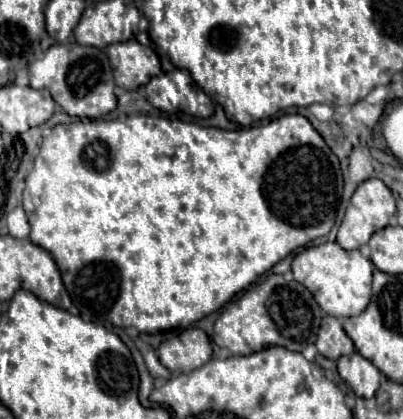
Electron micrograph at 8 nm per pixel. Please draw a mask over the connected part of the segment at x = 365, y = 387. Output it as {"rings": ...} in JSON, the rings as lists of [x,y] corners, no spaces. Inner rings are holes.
{"rings":[[[359,353],[341,357],[337,361],[337,371],[339,371],[341,379],[347,385],[351,385],[351,389],[355,391],[357,397],[371,399],[375,395],[375,391],[379,389],[381,373],[377,371],[377,367],[373,367],[373,363],[369,363]]]}

